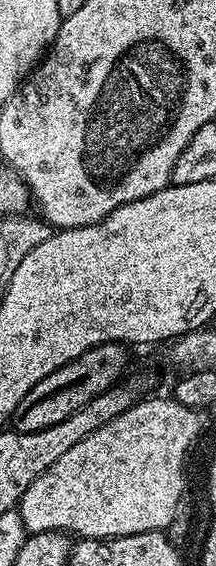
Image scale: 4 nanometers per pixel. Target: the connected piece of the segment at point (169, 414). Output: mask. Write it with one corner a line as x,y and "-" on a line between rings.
165,395
151,397
138,401
123,411
123,415
99,427
99,431
91,431
87,439
75,443
71,451
55,459
55,463
27,487
19,502
26,534
55,531
77,539
108,539
165,531
165,522
173,517
173,501
177,501
181,490
182,450
197,433
198,418
190,413
190,408
170,404

